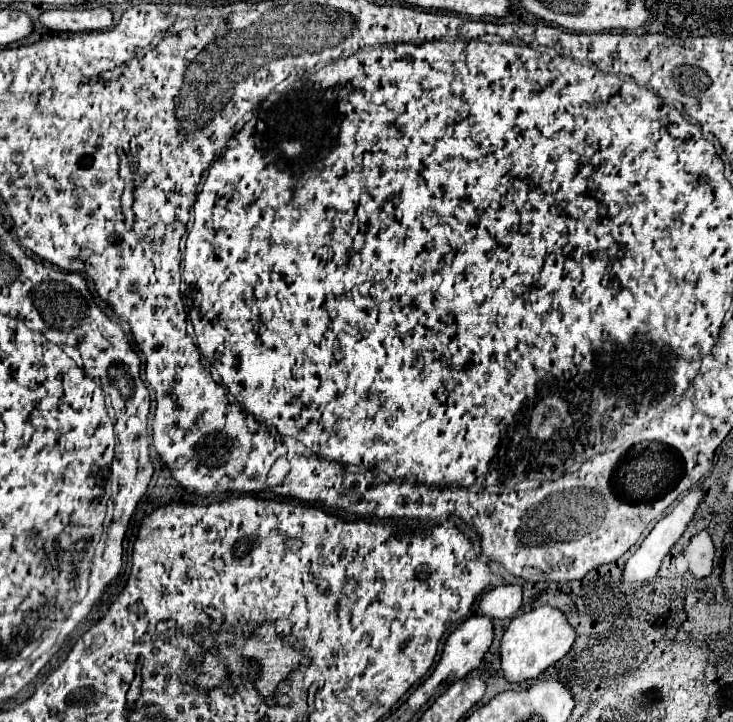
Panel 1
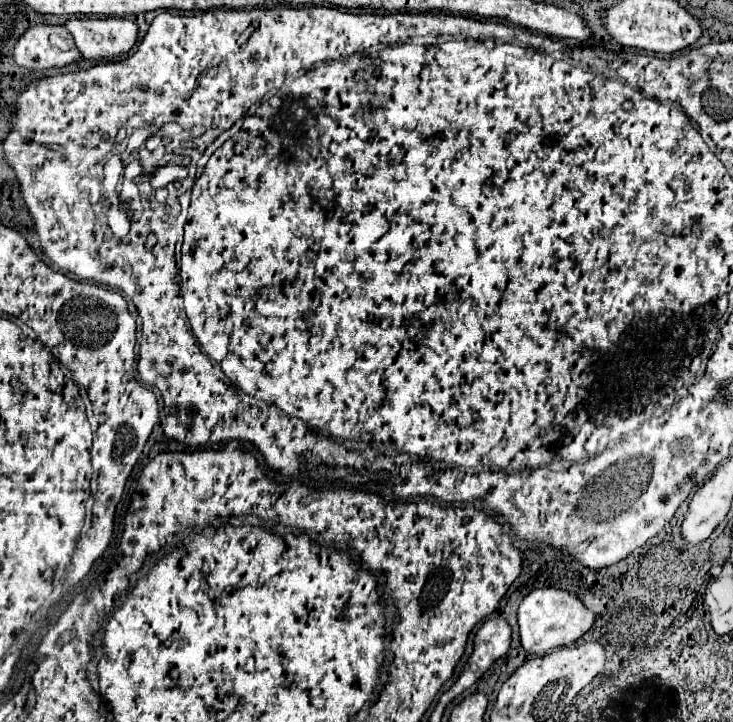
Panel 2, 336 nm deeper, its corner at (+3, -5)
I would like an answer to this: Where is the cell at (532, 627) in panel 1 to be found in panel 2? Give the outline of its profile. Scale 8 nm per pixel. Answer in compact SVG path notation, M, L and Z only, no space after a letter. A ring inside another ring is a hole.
M537 588L529 592L519 604L517 622L523 650L529 654L545 654L553 648L571 646L577 642L593 626L595 614L587 610L571 592L559 588Z

